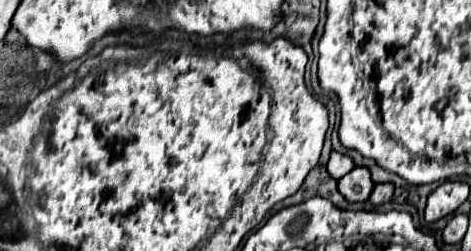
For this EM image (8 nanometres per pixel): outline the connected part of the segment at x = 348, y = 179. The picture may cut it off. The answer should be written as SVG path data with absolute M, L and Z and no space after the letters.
M355 167L353 171L349 171L345 177L341 177L337 181L337 187L339 187L339 193L355 203L355 201L365 201L373 189L373 181L371 181L371 175L365 167Z

